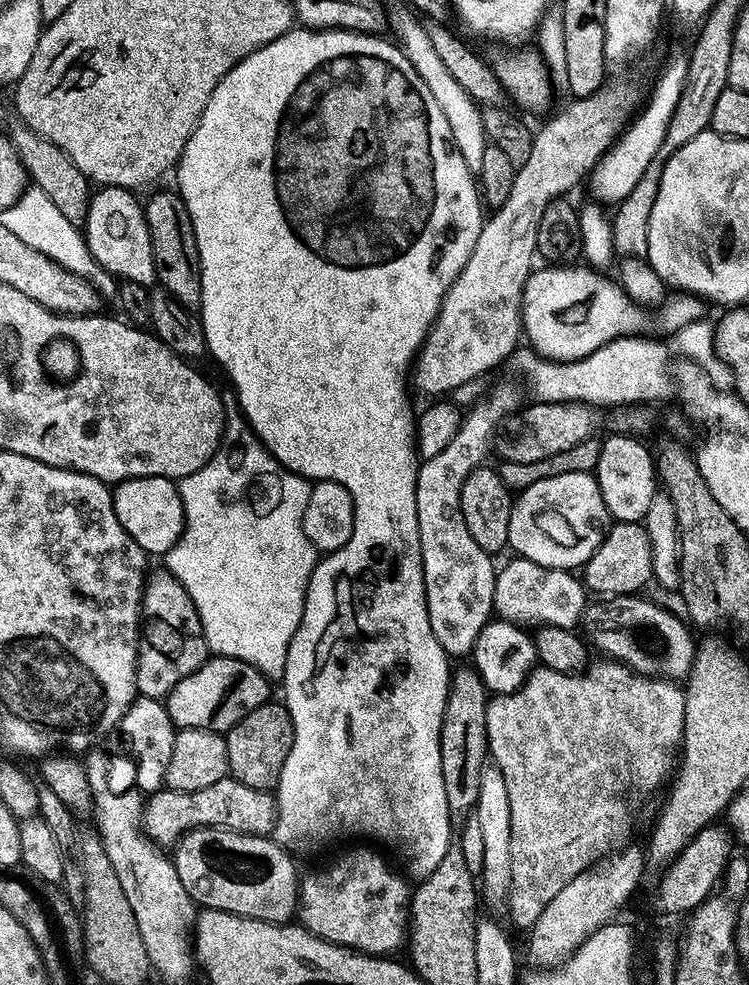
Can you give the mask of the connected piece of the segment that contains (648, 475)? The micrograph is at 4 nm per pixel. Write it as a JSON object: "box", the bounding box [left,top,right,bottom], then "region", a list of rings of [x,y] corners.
{"box":[594,434,658,522],"region":[[[612,434],[609,435],[609,440],[606,439],[600,445],[600,457],[598,458],[598,462],[596,463],[596,471],[594,473],[596,481],[598,482],[598,486],[602,490],[602,502],[606,502],[606,510],[608,511],[609,517],[613,521],[616,522],[640,522],[643,521],[644,515],[646,514],[646,510],[650,510],[650,502],[655,498],[658,494],[658,477],[657,477],[657,470],[654,463],[654,456],[651,452],[648,453],[648,448],[646,445],[643,444],[643,439],[637,438],[635,435],[632,434]]]}

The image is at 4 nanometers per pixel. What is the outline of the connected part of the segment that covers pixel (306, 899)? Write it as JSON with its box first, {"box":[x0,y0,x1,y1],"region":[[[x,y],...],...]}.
{"box":[299,850,410,954],"region":[[[354,850],[326,870],[312,872],[299,881],[299,923],[305,931],[353,951],[396,954],[405,947],[410,932],[410,884],[401,876],[380,855]]]}

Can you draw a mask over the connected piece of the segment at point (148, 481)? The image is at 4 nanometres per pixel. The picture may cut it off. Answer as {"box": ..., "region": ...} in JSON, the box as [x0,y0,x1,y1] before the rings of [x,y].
{"box":[112,476,184,555],"region":[[[165,476],[124,480],[112,488],[112,501],[118,522],[145,553],[165,555],[180,539],[184,530],[184,499],[180,496],[179,487]]]}

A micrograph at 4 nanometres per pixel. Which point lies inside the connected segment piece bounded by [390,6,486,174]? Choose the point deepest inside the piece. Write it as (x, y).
(462, 113)

